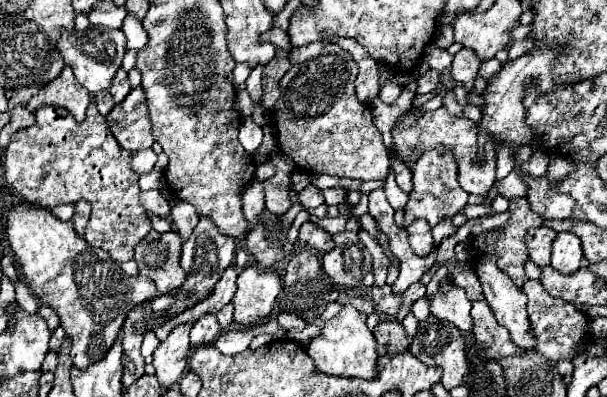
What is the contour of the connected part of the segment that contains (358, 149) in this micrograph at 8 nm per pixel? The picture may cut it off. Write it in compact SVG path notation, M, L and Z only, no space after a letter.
M312 42L308 46L296 48L296 60L292 68L280 80L280 98L274 104L272 120L276 128L276 140L280 150L294 160L296 166L314 174L334 174L342 178L360 178L360 180L386 180L390 158L382 144L382 134L372 122L372 108L356 98L354 80L356 64L352 56L336 44L330 42Z

